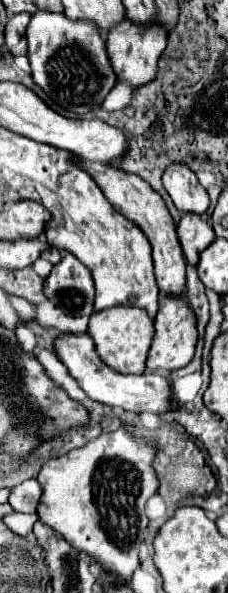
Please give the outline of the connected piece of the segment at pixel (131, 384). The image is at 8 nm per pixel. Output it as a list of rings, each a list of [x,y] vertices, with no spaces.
[[[61,333],[55,339],[53,349],[55,349],[59,361],[67,367],[69,375],[77,381],[77,385],[93,401],[105,403],[109,407],[123,407],[125,411],[133,411],[133,413],[143,413],[143,411],[165,413],[165,411],[171,409],[171,403],[169,403],[169,381],[167,381],[167,377],[151,375],[151,373],[121,375],[121,373],[113,371],[111,367],[107,367],[99,359],[99,355],[95,353],[93,339],[87,333]]]

